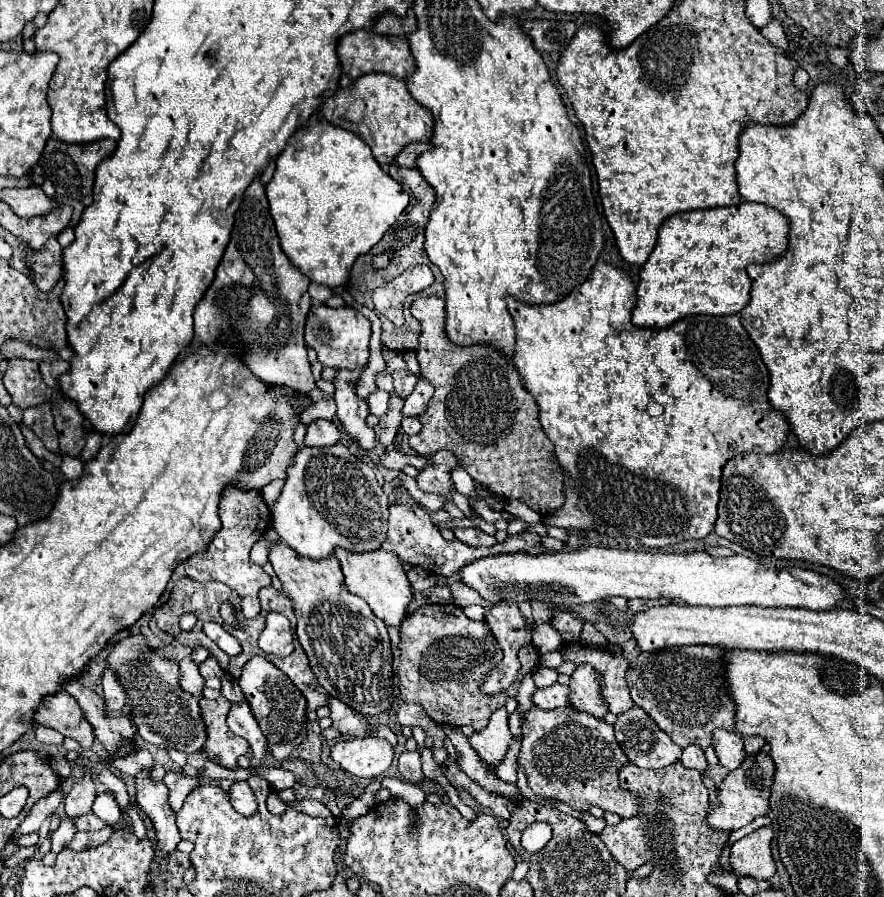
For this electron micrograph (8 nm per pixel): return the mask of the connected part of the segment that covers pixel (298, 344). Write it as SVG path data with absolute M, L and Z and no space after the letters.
M261 176L253 180L253 184L245 190L243 202L235 214L235 226L231 232L231 240L223 254L223 260L217 266L217 274L213 284L207 288L201 302L195 306L195 338L199 344L207 348L231 346L233 352L239 352L241 362L263 382L267 384L285 384L295 388L297 392L315 390L315 380L311 376L307 350L305 350L305 320L311 310L311 296L307 292L309 278L303 276L283 254L279 246L279 238L269 214L265 188L261 184Z

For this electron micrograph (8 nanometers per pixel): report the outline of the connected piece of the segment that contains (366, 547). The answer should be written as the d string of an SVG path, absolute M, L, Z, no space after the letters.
M345 444L325 446L325 448L301 448L289 470L281 496L271 504L273 528L279 538L291 546L301 556L321 560L335 554L337 548L345 548L349 552L371 552L379 550L387 538L387 520L389 520L389 496L383 492L383 486L375 474L375 470L365 464L357 454Z

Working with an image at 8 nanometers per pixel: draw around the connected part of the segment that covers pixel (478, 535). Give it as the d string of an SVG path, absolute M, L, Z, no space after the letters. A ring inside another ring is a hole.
M455 528L453 530L455 538L461 540L463 544L469 544L469 546L485 546L485 548L491 548L493 544L497 544L495 536L489 536L485 534L483 530L477 530L477 528Z

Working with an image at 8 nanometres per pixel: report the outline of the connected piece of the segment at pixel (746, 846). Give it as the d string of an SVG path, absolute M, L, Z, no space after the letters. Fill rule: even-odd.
M763 826L731 846L731 866L735 874L749 874L757 880L769 880L775 874L771 856L773 828Z

